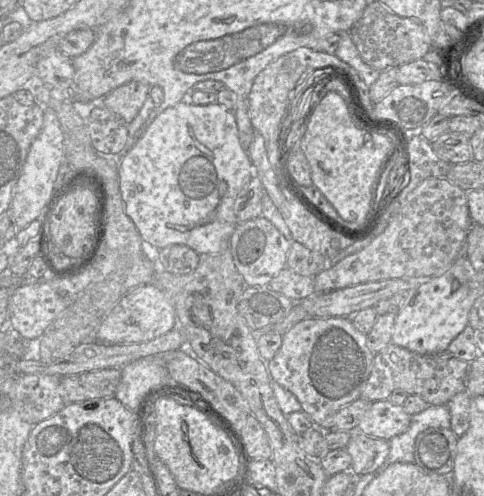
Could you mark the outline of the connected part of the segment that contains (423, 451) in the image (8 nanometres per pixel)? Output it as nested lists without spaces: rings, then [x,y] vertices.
[[[430,427],[415,441],[415,463],[426,473],[451,476],[458,437],[451,428]]]

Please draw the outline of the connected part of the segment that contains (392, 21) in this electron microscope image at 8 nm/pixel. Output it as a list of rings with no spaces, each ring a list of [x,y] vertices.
[[[379,1],[365,8],[349,33],[363,61],[380,72],[423,59],[431,50],[431,40],[421,23],[394,14]]]

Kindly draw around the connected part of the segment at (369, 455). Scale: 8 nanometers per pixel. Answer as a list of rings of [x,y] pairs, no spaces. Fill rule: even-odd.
[[[361,431],[352,432],[346,446],[352,458],[351,471],[354,475],[365,475],[377,471],[390,452],[389,440],[375,438]]]

